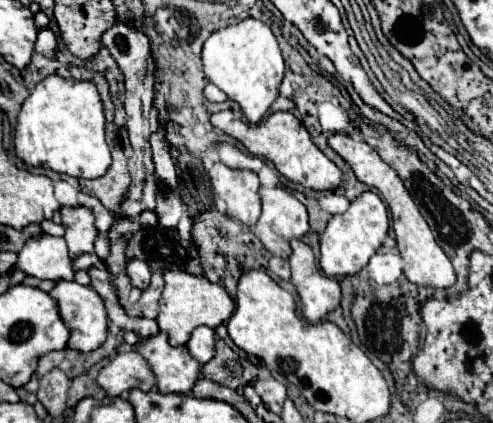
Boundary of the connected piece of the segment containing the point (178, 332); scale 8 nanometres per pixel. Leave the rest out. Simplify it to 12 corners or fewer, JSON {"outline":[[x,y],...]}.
{"outline":[[164,271],[156,323],[170,345],[234,313],[204,275]]}

